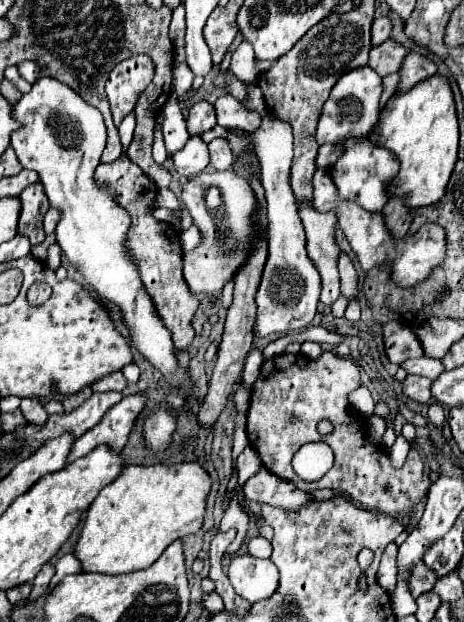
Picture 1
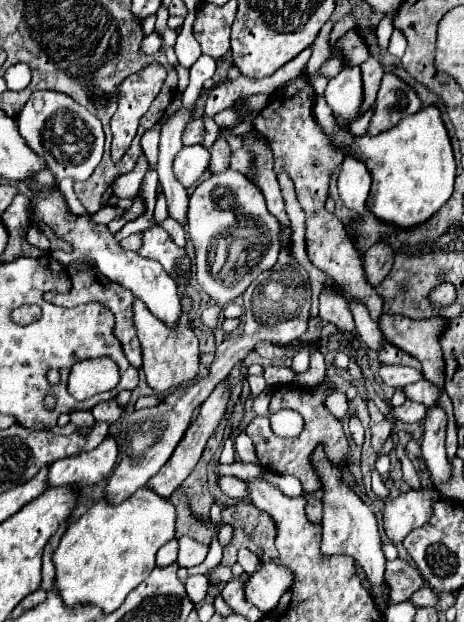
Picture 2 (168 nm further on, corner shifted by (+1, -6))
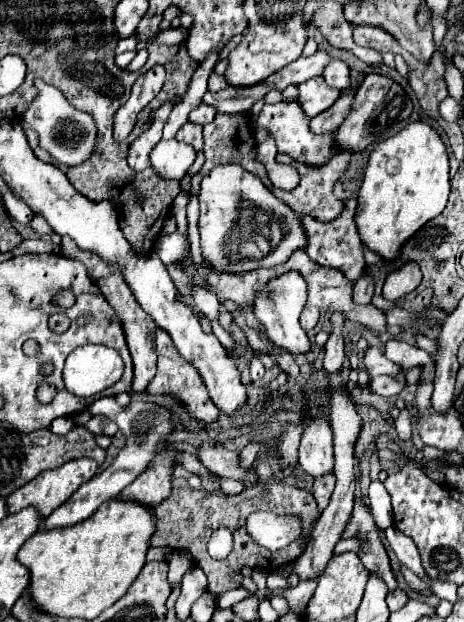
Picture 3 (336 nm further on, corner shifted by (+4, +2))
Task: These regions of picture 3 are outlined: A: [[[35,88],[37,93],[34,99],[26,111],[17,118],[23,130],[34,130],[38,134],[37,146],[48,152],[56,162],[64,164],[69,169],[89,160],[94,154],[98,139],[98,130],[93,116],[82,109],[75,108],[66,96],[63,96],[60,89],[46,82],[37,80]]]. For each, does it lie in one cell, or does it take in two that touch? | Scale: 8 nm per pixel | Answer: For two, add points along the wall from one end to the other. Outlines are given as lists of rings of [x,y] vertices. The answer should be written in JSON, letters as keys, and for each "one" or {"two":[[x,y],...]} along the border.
{"A":"one"}

